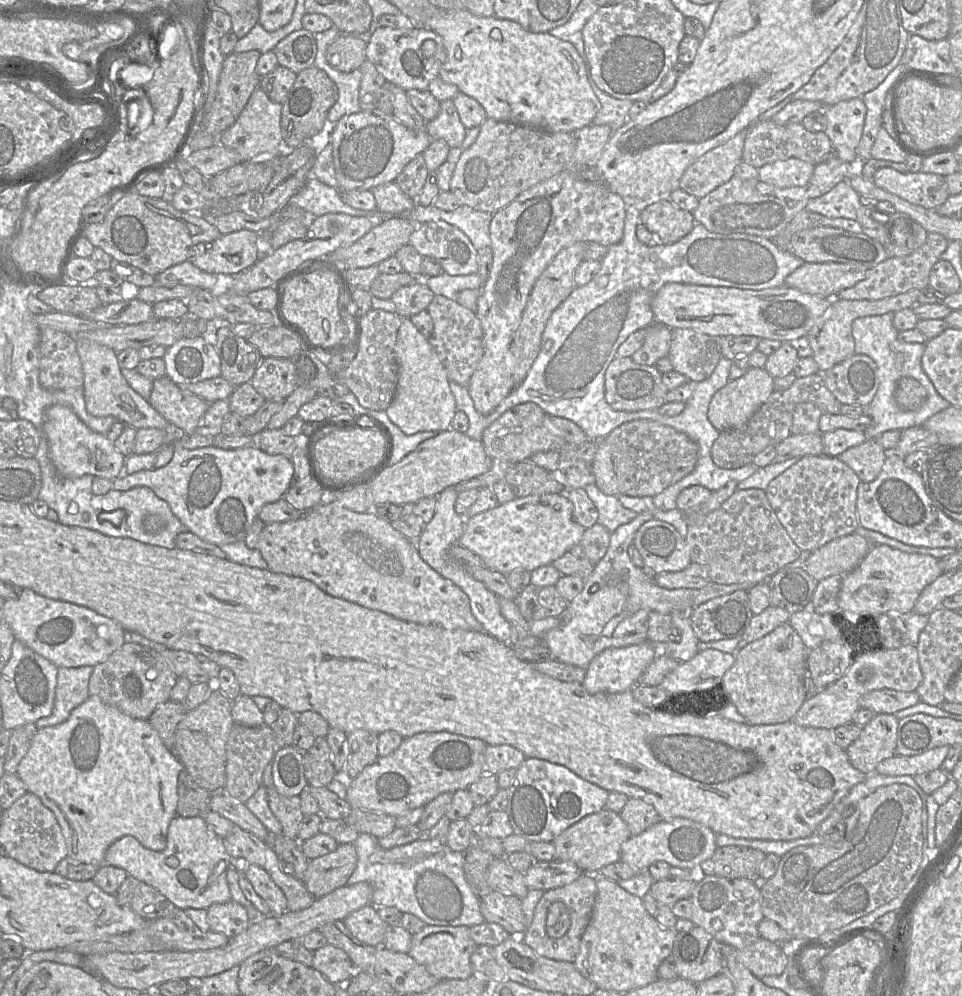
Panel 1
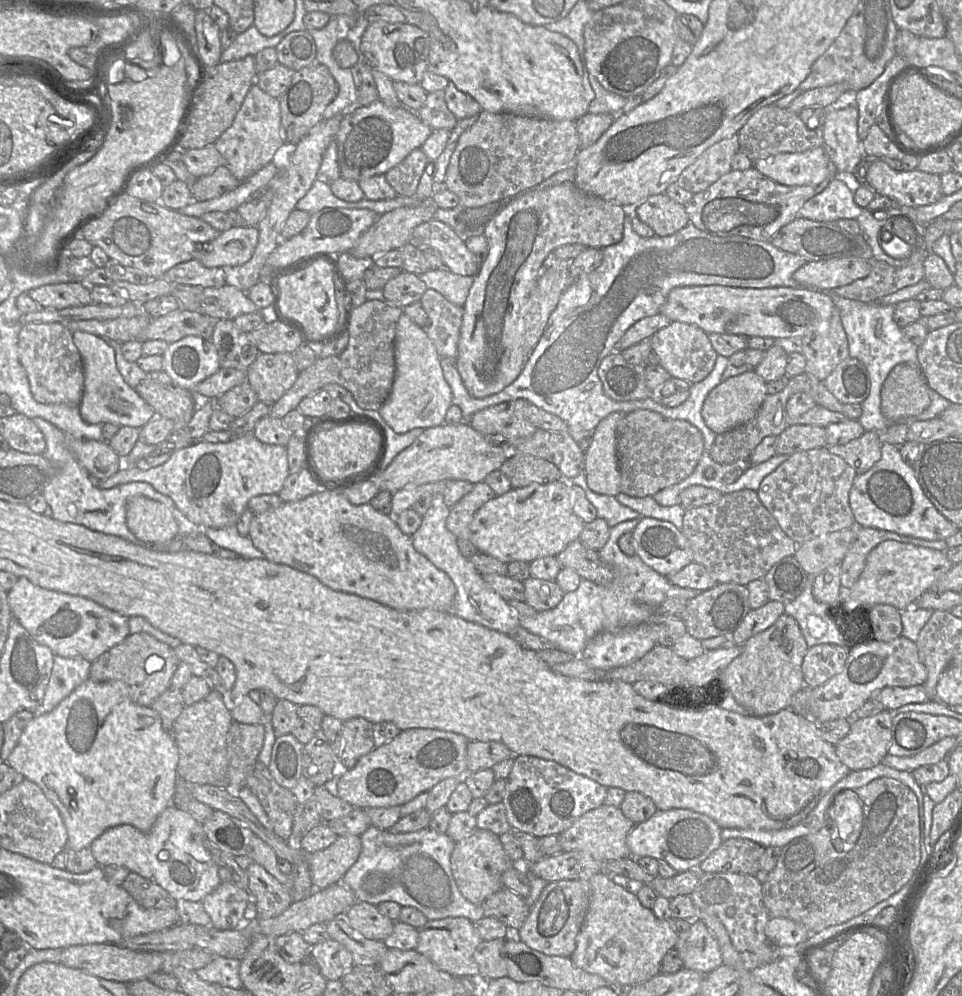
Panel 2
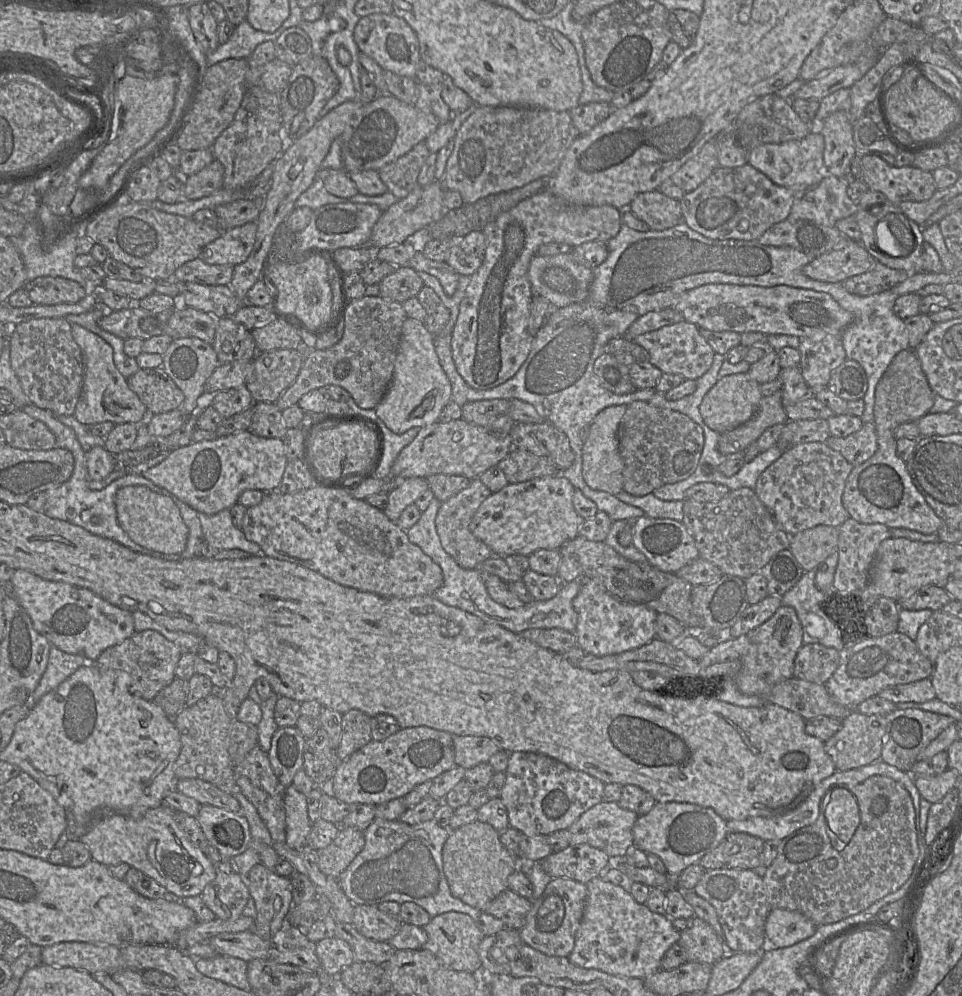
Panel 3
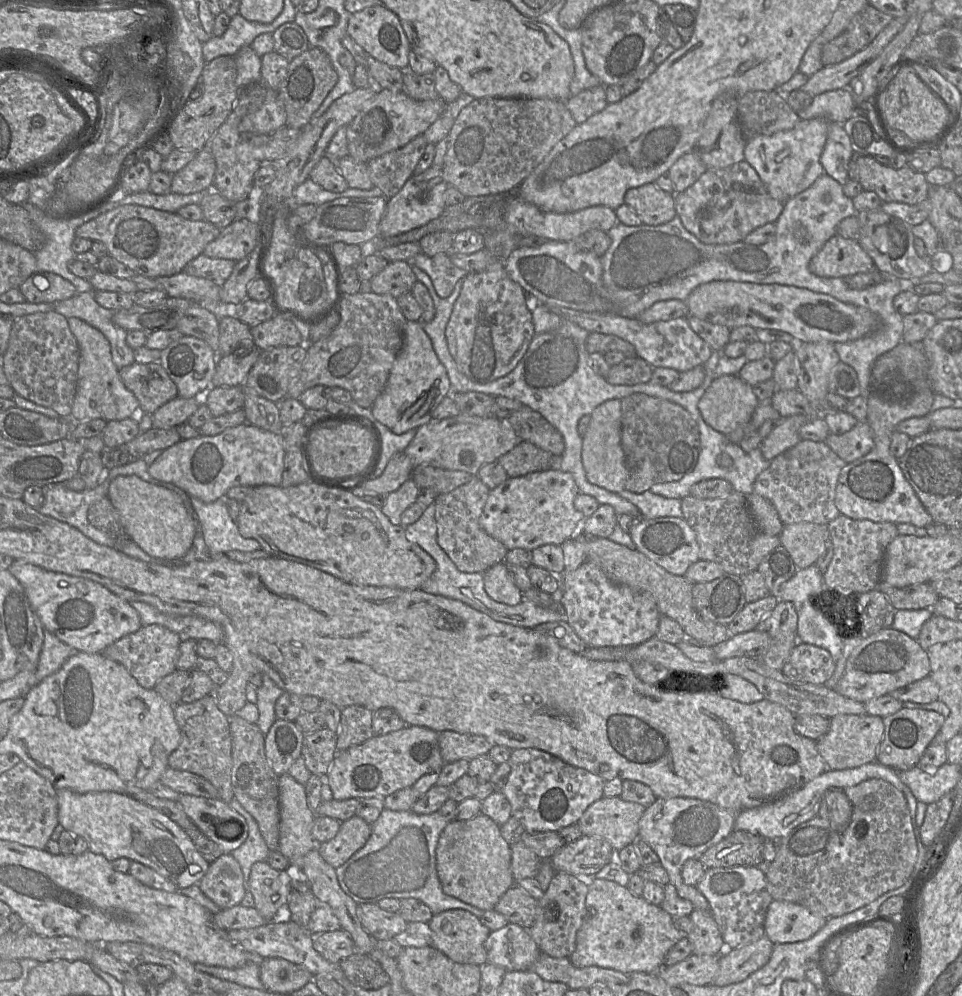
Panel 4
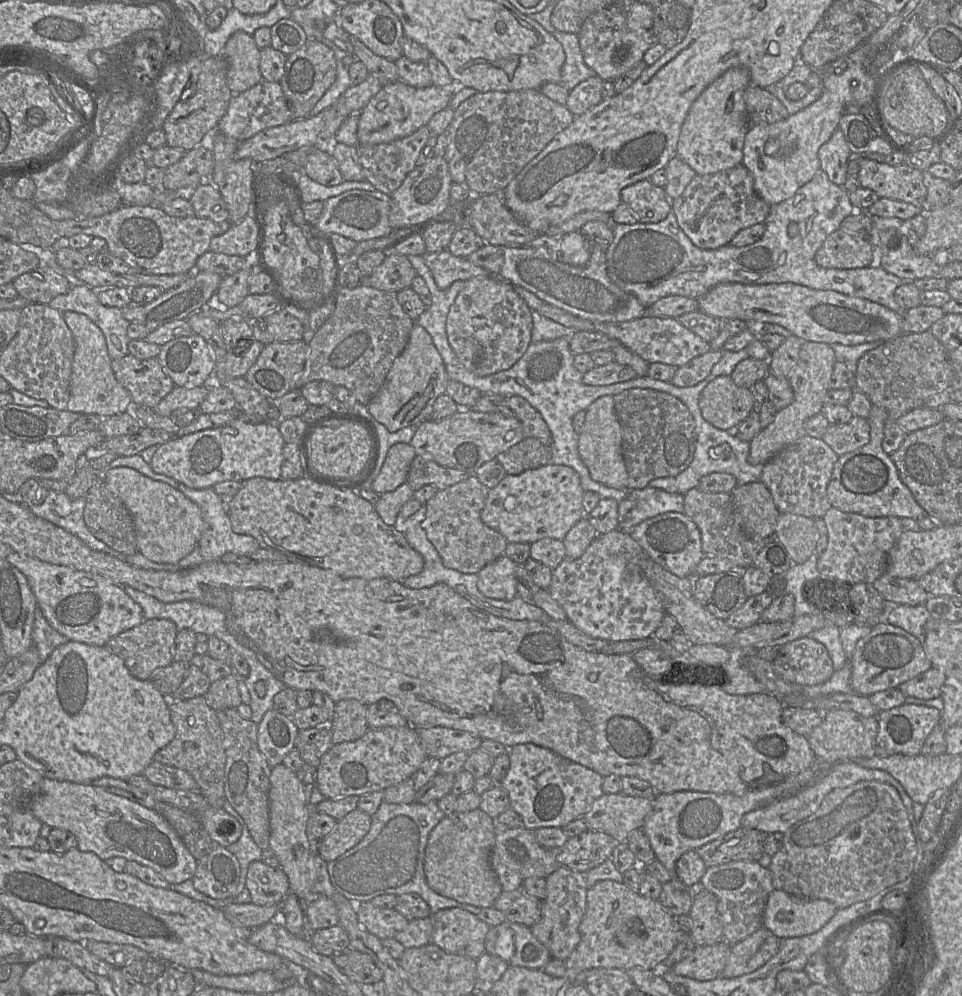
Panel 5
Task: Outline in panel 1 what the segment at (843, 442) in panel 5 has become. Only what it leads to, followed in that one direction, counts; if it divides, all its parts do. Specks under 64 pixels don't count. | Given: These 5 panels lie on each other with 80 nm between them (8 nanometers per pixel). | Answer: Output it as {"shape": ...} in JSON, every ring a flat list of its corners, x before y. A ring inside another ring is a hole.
{"shape":[[868,438,862,444,845,450,837,458,850,467,861,482,868,483,881,472,887,453,876,439]]}

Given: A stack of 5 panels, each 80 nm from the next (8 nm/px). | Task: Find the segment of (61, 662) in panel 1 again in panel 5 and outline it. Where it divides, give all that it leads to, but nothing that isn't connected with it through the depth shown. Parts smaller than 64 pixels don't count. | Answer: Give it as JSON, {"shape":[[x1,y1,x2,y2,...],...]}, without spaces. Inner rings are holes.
{"shape":[[13,551,6,560,27,578,37,605,48,623,69,640,105,646,113,637,141,624,142,609,120,586,99,574,51,564,35,557],[82,577,94,582,91,587,81,585]]}

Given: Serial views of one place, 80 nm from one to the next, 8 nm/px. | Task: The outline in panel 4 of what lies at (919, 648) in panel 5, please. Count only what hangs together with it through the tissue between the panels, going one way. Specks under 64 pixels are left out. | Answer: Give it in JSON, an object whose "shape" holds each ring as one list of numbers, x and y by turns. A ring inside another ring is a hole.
{"shape":[[887,628,869,635,853,649,834,690,847,698,865,703,925,678,930,672,929,657,918,641,901,631]]}

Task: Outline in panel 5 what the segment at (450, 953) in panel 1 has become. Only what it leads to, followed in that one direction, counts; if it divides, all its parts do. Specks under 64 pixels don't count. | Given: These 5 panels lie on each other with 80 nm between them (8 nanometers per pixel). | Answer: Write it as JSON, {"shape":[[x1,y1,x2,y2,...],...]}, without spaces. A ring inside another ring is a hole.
{"shape":[[447,908,432,915,431,943,444,951,479,959,485,953,485,938,490,926,477,915,461,909]]}

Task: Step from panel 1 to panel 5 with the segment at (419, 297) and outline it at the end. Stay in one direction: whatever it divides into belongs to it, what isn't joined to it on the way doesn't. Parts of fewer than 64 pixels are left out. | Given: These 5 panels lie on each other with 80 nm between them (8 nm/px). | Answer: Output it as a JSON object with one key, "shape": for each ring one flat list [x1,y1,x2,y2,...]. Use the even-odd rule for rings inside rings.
{"shape":[[387,253,383,262,368,277,371,287,398,292,411,286,417,276,407,256]]}

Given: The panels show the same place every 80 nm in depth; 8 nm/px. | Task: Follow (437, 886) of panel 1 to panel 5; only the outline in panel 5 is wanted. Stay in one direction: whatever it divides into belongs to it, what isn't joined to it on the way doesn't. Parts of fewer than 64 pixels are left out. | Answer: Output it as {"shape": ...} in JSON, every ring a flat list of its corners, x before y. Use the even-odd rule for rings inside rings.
{"shape":[[383,800,372,815,370,830,364,838,343,855,327,863,332,885,355,904,371,901,384,894,400,896,415,893,427,902,432,915,447,908,461,908,479,915,482,908,445,897,427,883,424,858,428,837,444,816,437,801,426,804,417,802,392,804]]}

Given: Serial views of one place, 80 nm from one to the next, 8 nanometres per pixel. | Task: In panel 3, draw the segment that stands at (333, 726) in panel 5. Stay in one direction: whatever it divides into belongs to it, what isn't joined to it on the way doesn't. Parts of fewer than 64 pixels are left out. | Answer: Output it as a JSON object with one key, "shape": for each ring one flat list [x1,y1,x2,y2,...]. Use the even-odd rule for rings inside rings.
{"shape":[[352,709,342,715,342,735,336,755,340,761,372,740,371,718,358,709]]}

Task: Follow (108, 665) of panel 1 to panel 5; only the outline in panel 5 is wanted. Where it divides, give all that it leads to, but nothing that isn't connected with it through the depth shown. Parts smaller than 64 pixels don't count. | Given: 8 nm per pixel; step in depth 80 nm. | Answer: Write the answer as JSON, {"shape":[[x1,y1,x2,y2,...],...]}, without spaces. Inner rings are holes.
{"shape":[[148,619,113,637,105,646,123,659,129,672,139,680,151,680,152,675,174,661,177,626,168,619]]}

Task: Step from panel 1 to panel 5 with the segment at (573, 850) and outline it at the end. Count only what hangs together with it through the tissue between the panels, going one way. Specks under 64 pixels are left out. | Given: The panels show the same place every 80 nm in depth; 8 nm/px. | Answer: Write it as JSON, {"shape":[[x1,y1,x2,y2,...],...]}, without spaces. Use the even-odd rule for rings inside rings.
{"shape":[[604,793,583,817,588,830,604,832,622,843,633,830,643,827,652,809,653,799]]}

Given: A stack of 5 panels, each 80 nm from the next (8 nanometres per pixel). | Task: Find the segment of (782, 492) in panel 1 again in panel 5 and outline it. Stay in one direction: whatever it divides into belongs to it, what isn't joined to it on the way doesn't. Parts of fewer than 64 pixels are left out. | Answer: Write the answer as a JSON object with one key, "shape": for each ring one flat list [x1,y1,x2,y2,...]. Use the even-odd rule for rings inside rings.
{"shape":[[805,435,786,446,764,464,760,481,770,491,772,499,780,513,791,513,812,519,823,518,832,507,827,497,827,486,838,458,839,456,823,439]]}

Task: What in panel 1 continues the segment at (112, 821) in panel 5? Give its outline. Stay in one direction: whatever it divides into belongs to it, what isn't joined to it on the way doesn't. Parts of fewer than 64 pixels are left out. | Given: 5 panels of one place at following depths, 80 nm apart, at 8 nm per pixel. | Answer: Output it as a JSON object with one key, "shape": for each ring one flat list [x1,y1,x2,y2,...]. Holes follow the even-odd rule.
{"shape":[[181,817,171,820,163,851,144,847,135,837,126,835,114,841,105,853,104,864,122,868,128,875,158,890,178,909,207,909,214,903,232,899,227,882,231,863,223,839,209,829,202,817]]}

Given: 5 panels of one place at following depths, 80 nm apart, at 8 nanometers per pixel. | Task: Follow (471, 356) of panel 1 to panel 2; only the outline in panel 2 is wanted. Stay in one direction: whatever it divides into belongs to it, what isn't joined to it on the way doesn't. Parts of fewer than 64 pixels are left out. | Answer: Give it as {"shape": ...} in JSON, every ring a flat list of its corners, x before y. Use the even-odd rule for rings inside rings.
{"shape":[[427,289,419,300,428,321,424,330,441,357,456,360,463,318,463,307,449,302,434,289]]}

